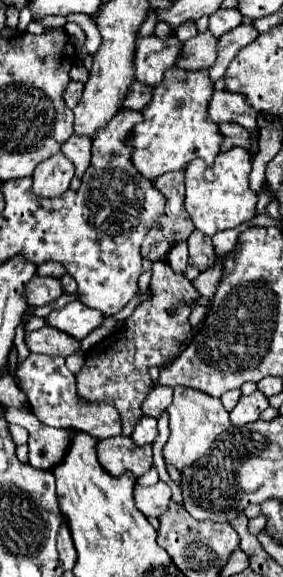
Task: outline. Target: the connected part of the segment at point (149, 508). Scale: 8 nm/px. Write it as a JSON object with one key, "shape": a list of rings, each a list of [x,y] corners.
{"shape":[[[162,481],[150,487],[136,483],[134,501],[138,511],[142,511],[146,517],[158,517],[162,515],[162,511],[166,511],[166,505],[170,503],[170,487]]]}

